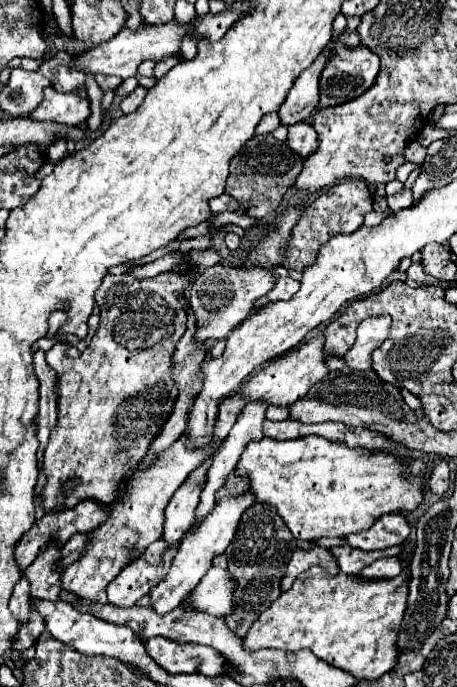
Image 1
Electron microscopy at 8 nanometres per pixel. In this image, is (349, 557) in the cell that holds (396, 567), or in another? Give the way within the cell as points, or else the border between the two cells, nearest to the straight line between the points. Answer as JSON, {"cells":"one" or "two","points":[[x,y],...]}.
{"cells":"two","points":[[357,575],[363,569],[366,569],[368,566],[370,566],[370,564],[377,562],[379,559],[389,558],[392,556],[401,556]]}

